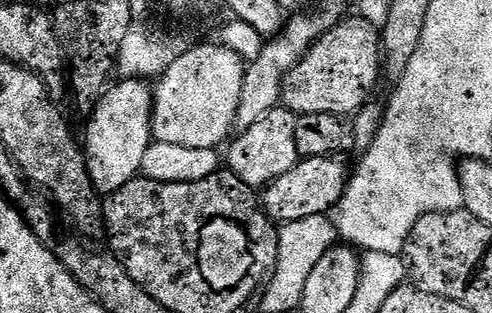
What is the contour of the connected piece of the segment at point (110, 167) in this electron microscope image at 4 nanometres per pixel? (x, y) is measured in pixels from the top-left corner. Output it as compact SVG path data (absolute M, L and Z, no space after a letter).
M120 79L120 84L108 87L103 93L102 100L95 105L94 112L90 113L87 124L87 144L85 140L85 155L87 169L91 181L95 183L95 190L100 194L110 194L121 190L125 182L136 179L140 175L141 158L145 158L145 150L153 142L151 134L151 106L153 103L153 88L150 83L142 79Z

